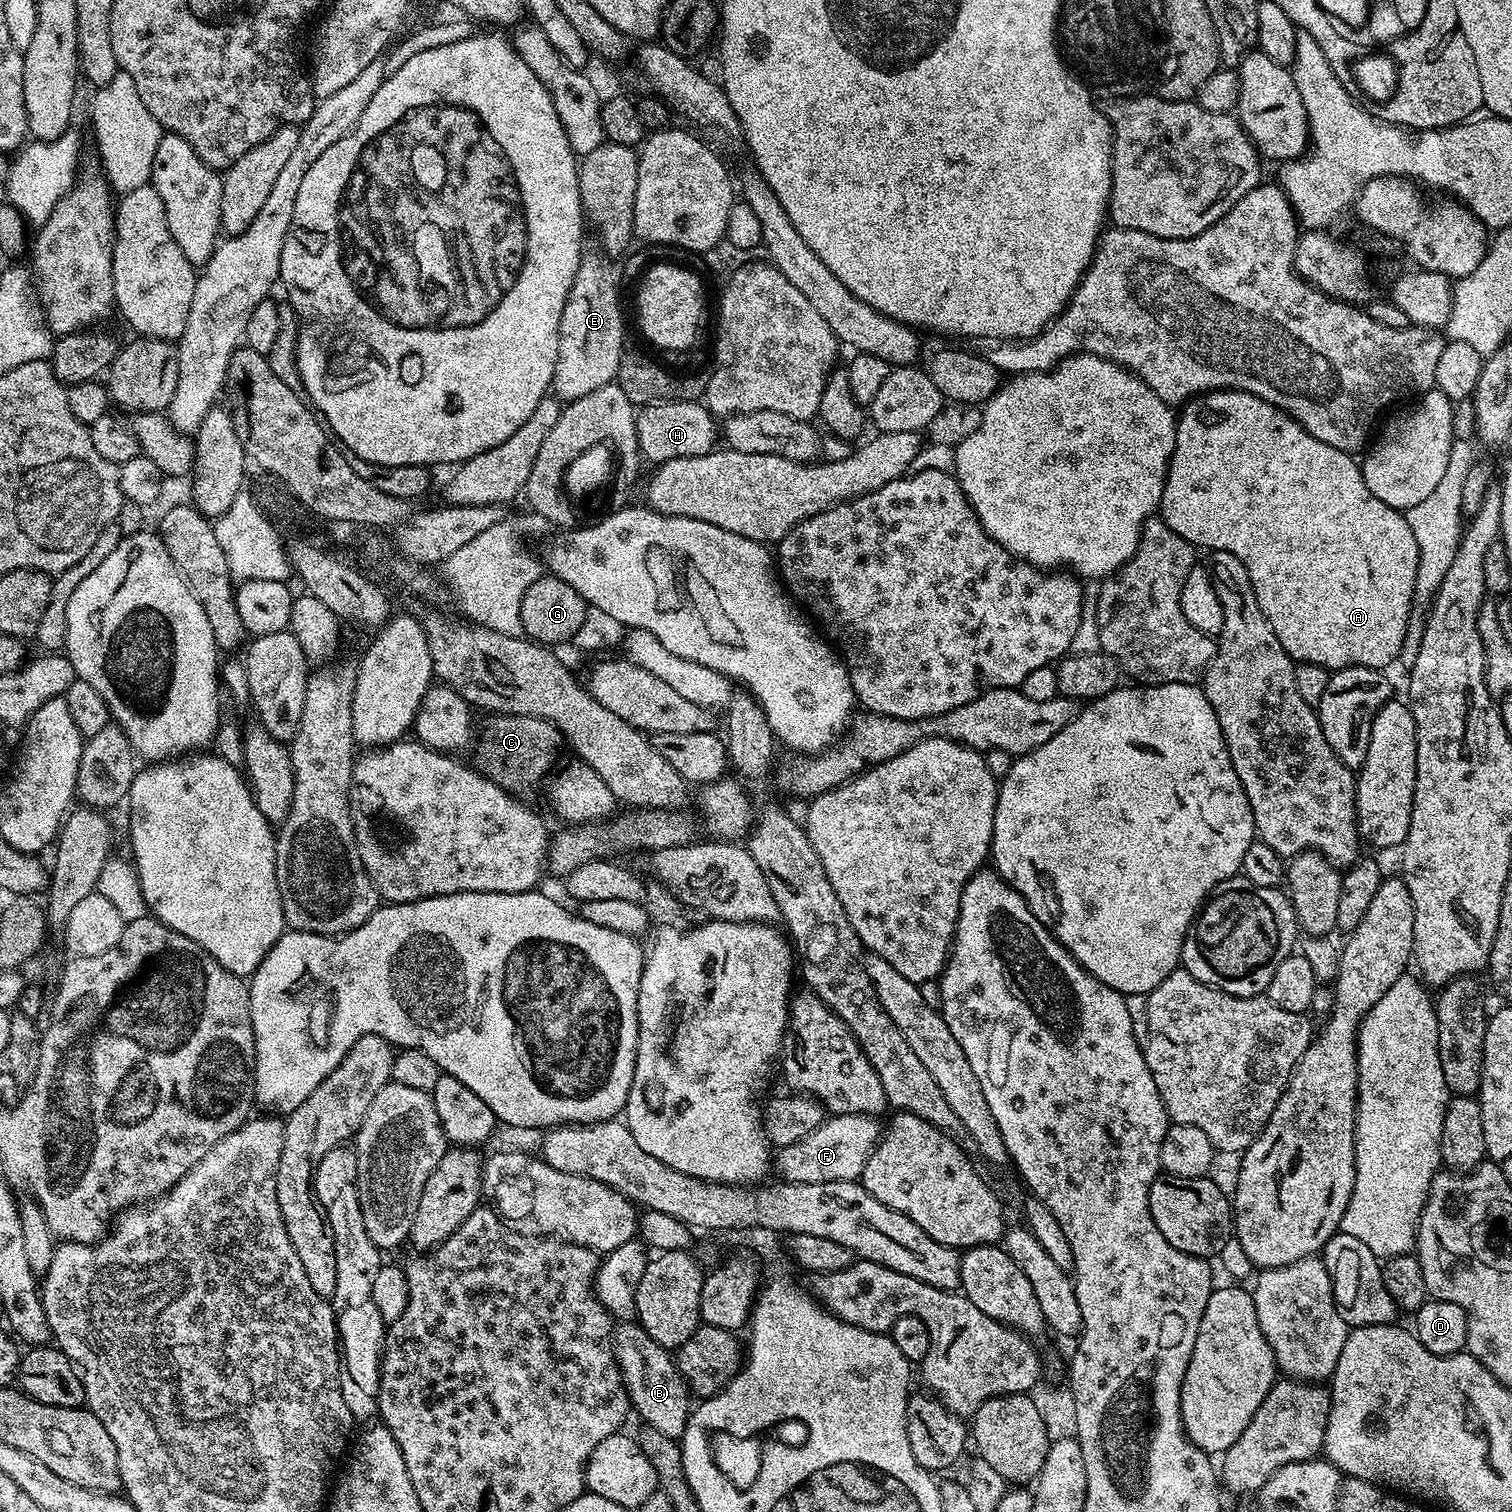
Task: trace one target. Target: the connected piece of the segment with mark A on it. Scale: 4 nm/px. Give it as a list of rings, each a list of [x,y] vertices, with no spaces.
[[[1213,390],[1207,393],[1206,400],[1212,403],[1212,408],[1204,408],[1200,412],[1201,401],[1193,398],[1183,405],[1182,415],[1176,421],[1176,445],[1168,462],[1168,477],[1164,479],[1158,509],[1159,519],[1164,520],[1166,526],[1174,530],[1174,534],[1186,538],[1186,542],[1193,546],[1208,548],[1207,550],[1212,552],[1229,552],[1242,562],[1242,566],[1246,566],[1246,574],[1250,574],[1258,606],[1262,606],[1266,622],[1270,622],[1274,634],[1278,634],[1278,642],[1282,642],[1286,654],[1292,657],[1293,661],[1322,666],[1329,670],[1387,669],[1387,664],[1391,660],[1395,661],[1402,650],[1402,638],[1406,638],[1408,619],[1416,595],[1418,542],[1414,542],[1414,530],[1410,530],[1407,515],[1401,509],[1386,506],[1386,502],[1370,494],[1361,465],[1357,461],[1355,464],[1352,461],[1355,459],[1349,453],[1334,446],[1326,446],[1326,442],[1318,442],[1318,438],[1314,438],[1314,434],[1305,430],[1293,416],[1286,415],[1282,409],[1274,407],[1270,402],[1258,398],[1252,392],[1231,390]]]

